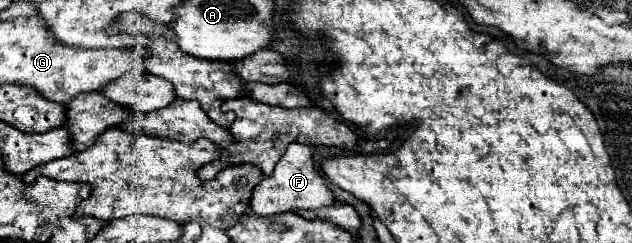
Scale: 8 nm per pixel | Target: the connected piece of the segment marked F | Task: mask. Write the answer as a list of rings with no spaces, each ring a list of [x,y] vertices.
[[[291,143],[285,151],[285,155],[279,159],[275,171],[271,177],[265,177],[253,191],[251,197],[251,211],[255,215],[279,215],[287,211],[299,211],[299,209],[319,209],[335,203],[335,197],[329,189],[329,185],[323,181],[319,171],[313,165],[313,147]]]

